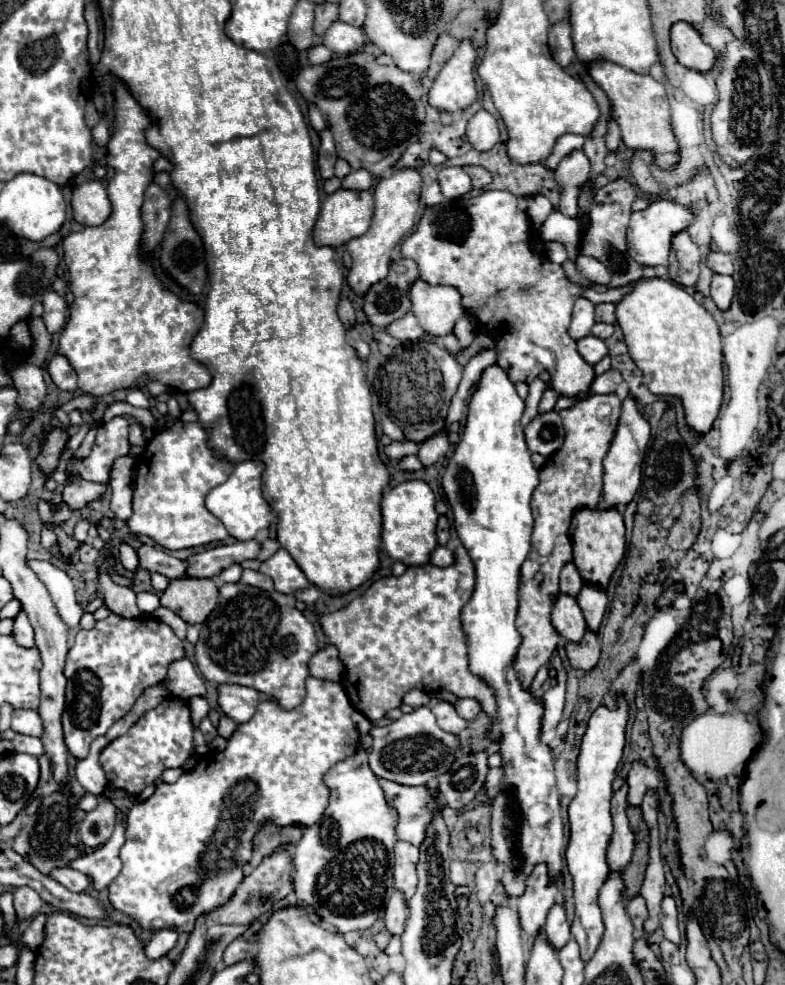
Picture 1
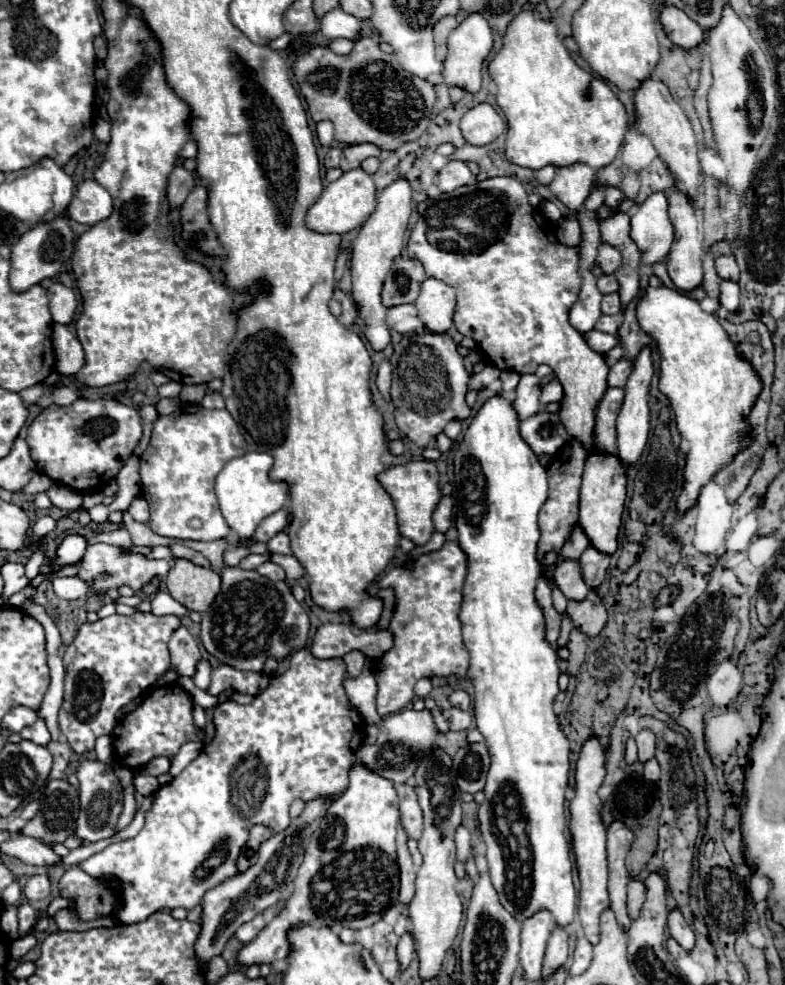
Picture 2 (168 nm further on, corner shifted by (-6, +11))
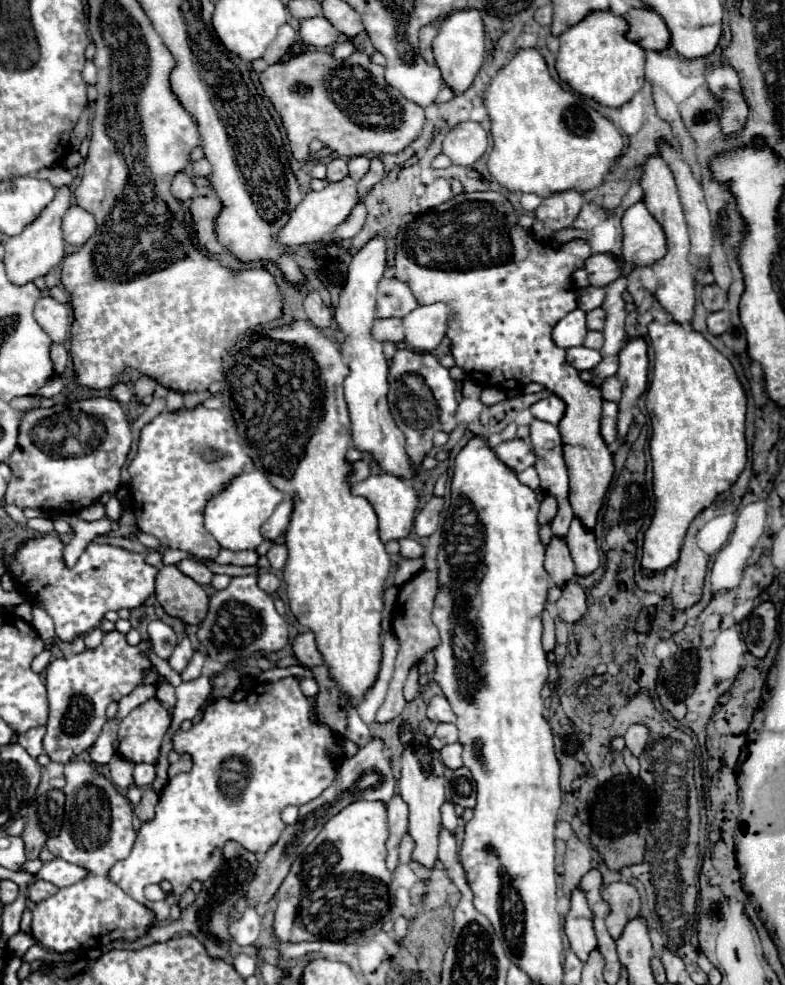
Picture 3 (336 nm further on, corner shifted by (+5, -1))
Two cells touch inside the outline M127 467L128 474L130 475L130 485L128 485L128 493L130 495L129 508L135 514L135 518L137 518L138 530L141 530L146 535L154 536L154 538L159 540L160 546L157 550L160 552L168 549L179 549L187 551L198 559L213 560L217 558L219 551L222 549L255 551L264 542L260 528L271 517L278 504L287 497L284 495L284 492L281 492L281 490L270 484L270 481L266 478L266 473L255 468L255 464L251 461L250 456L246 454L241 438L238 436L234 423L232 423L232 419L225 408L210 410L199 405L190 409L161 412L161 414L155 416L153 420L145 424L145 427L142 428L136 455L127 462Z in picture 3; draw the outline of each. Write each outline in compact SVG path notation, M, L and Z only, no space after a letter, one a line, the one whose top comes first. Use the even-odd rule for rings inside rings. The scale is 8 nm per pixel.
M202 405L177 411L163 411L142 428L134 458L127 462L130 475L130 510L137 518L138 530L160 542L158 551L179 549L198 559L213 560L222 550L219 542L205 530L207 502L238 474L252 472L255 464L246 454L240 436L225 408L210 410Z
M260 469L238 474L207 502L204 511L205 530L219 542L222 549L255 551L264 542L260 528L285 497L284 492L271 485L266 473Z

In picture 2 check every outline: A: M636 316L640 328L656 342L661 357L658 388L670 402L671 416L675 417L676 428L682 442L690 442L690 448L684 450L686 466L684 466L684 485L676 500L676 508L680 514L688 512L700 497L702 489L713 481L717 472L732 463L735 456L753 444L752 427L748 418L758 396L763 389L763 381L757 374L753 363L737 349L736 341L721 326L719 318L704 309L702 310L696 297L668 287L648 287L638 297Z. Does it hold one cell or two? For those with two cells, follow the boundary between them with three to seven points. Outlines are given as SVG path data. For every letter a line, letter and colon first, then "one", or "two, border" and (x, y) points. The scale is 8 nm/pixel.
A: one

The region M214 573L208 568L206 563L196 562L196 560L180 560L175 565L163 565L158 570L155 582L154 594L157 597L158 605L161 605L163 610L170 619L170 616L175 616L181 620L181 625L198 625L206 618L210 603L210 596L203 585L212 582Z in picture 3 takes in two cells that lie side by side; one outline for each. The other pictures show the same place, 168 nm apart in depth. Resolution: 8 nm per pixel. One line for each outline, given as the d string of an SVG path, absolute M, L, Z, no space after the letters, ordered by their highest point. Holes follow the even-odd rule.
M180 560L175 564L185 576L189 576L197 584L207 585L212 582L214 573L208 568L206 563L196 562L196 560Z
M163 565L158 570L154 594L158 605L170 619L175 616L181 625L198 625L206 618L210 596L195 580L185 576L175 565Z

